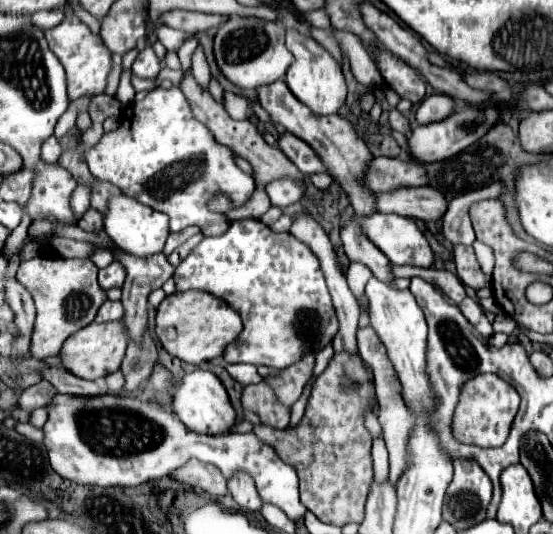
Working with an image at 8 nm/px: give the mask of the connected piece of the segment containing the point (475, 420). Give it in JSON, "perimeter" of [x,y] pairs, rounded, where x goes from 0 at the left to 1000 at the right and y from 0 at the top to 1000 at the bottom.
{"perimeter":[[[863,702],[844,713],[834,728],[830,758],[819,777],[819,815],[834,830],[866,837],[902,837],[920,818],[928,785],[939,766],[939,740],[928,721],[920,721],[902,702]]]}

